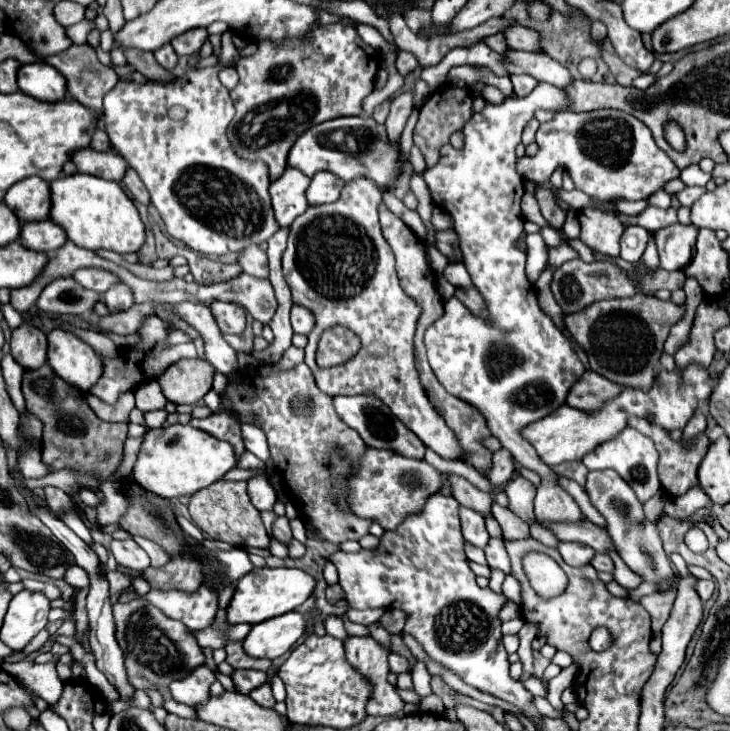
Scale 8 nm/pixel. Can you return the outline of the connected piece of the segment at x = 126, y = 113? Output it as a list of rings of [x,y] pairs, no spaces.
[[[222,64],[191,68],[181,78],[167,84],[139,84],[121,80],[103,100],[103,122],[111,144],[147,186],[151,204],[161,214],[167,234],[203,256],[239,254],[247,246],[265,244],[279,230],[269,196],[271,176],[267,164],[261,160],[251,162],[239,158],[227,138],[227,128],[235,116],[235,106],[229,90],[219,82],[218,72],[224,68]]]

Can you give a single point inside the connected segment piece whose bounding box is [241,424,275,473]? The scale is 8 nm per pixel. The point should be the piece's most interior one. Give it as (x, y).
(254, 438)

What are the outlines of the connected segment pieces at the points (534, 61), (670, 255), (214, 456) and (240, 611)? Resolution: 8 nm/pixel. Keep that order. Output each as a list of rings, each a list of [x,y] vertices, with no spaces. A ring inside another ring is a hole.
[[[507,50],[505,68],[509,74],[529,74],[537,80],[551,82],[553,86],[559,86],[559,88],[567,88],[573,82],[571,72],[545,52],[533,54],[533,52]]]
[[[679,222],[657,230],[655,242],[657,242],[661,266],[665,270],[685,268],[693,258],[697,234],[699,234],[699,230],[693,224],[685,226],[685,224],[679,224]]]
[[[173,424],[159,430],[147,430],[143,444],[133,466],[133,480],[139,488],[161,496],[161,498],[179,498],[191,496],[201,488],[217,482],[227,470],[237,464],[233,446],[203,432],[195,430],[189,424]]]
[[[255,568],[251,574],[245,574],[235,584],[235,594],[229,606],[225,608],[225,618],[229,624],[239,624],[239,622],[257,624],[269,620],[273,616],[295,610],[299,604],[303,604],[309,598],[313,588],[315,588],[315,580],[299,568]]]

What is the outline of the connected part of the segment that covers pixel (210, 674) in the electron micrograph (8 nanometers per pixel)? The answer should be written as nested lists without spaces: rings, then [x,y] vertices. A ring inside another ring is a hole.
[[[199,666],[191,678],[181,678],[171,682],[169,690],[175,702],[187,704],[191,708],[205,704],[211,698],[209,686],[215,682],[215,672],[209,666]]]

